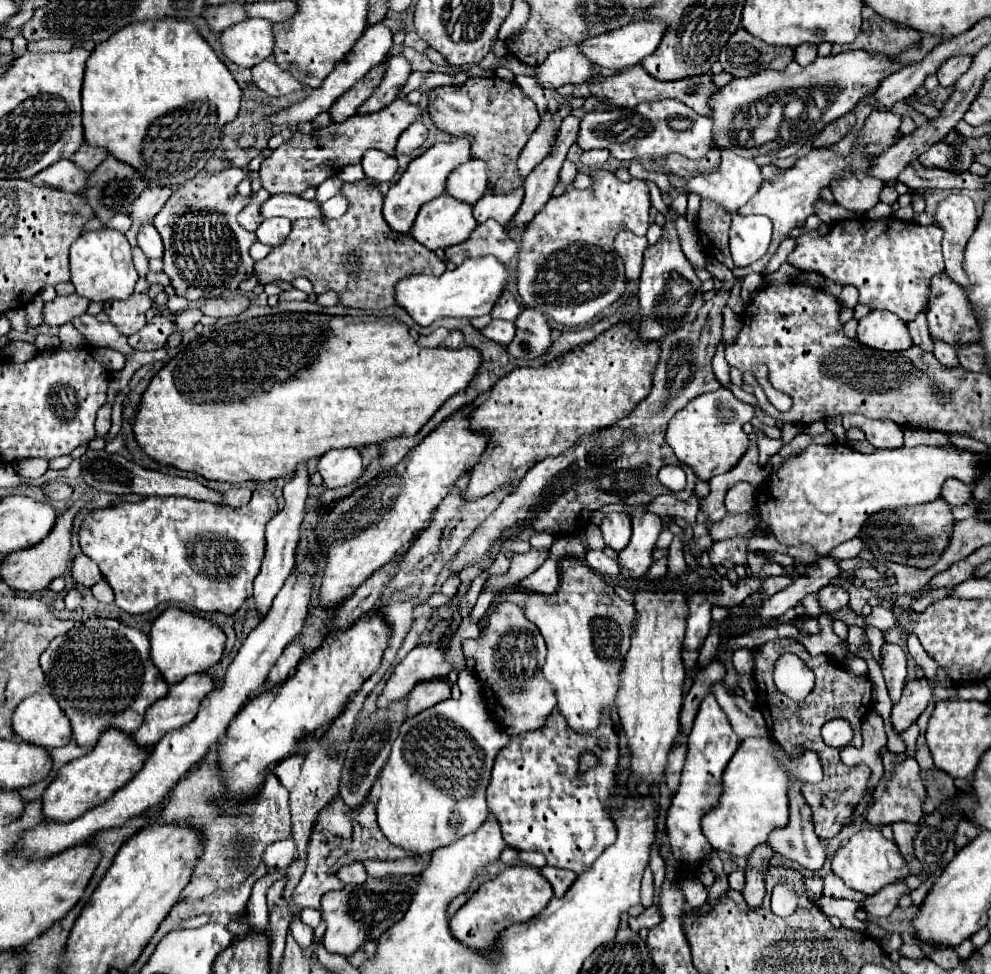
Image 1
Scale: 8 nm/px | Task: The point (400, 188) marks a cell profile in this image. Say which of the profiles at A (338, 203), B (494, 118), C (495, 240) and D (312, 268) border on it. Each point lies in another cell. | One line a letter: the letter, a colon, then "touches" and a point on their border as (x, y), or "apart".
A: apart
B: touches (468, 140)
C: apart
D: touches (388, 223)

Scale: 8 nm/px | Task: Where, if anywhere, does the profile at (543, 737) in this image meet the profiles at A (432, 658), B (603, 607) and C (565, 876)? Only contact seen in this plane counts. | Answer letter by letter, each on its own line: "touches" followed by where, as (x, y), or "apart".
A: apart
B: touches (577, 732)
C: touches (563, 868)

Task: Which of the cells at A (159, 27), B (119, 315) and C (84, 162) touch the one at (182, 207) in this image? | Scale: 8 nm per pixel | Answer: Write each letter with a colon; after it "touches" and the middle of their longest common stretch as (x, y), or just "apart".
A: touches (185, 182)
B: apart
C: apart

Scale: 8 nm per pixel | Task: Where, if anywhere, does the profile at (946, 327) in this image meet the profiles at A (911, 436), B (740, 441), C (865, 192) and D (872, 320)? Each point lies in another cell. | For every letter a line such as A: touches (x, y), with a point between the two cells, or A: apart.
A: apart
B: apart
C: apart
D: apart

